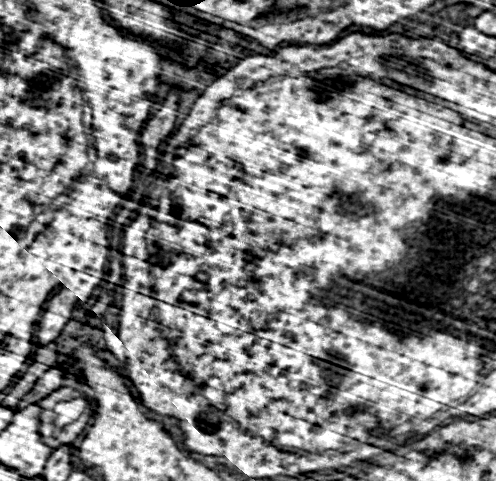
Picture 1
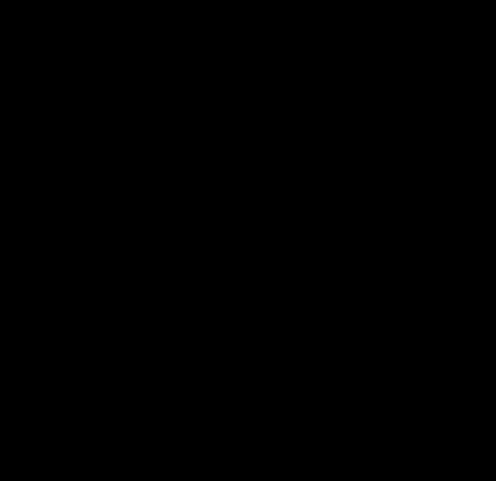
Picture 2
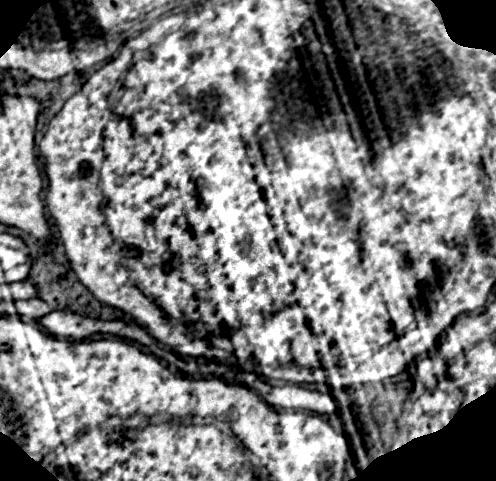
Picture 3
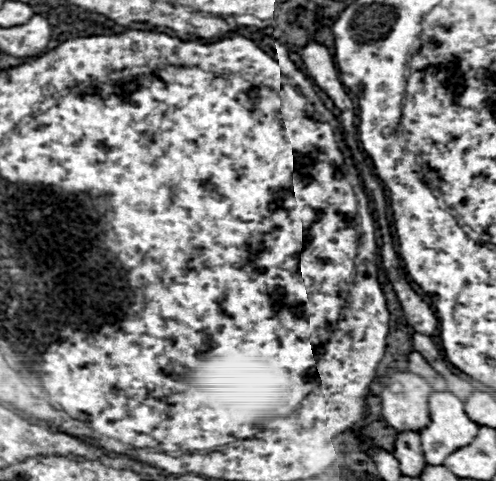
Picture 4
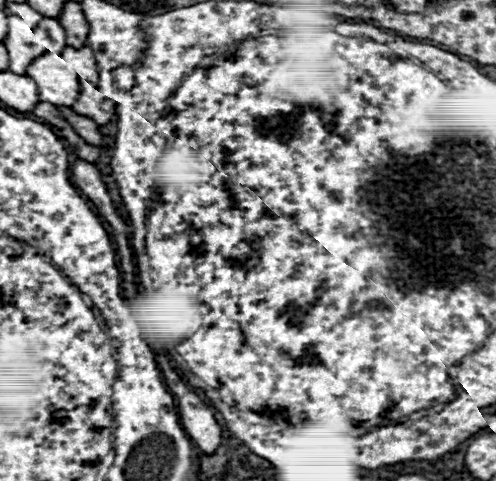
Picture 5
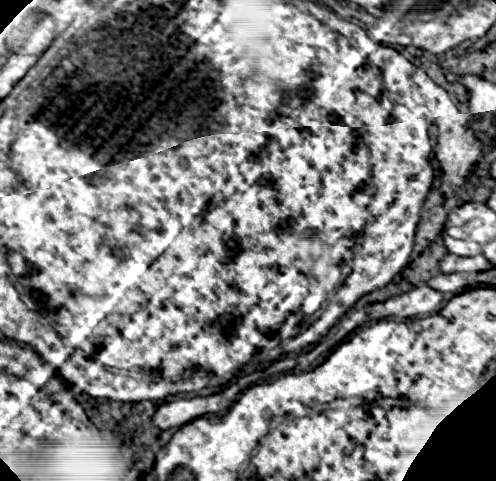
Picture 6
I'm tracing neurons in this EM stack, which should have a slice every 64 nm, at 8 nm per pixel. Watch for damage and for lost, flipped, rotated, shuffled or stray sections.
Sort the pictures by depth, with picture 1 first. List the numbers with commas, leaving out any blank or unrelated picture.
1, 3, 6, 4, 5

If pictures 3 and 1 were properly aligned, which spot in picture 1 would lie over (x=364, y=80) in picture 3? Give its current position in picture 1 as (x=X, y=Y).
(x=455, y=263)

